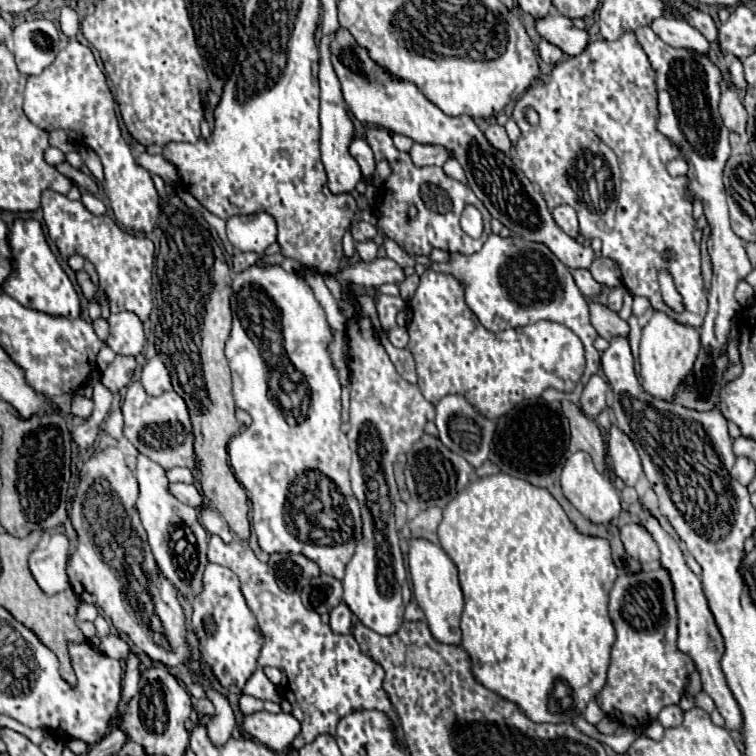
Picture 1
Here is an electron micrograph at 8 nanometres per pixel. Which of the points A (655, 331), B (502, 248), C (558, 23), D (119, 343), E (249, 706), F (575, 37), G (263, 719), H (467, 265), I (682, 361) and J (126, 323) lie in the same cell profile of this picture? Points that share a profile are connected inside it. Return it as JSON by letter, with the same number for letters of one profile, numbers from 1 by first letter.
{"A":1,"B":2,"C":3,"D":4,"E":5,"F":3,"G":6,"H":2,"I":1,"J":4}

